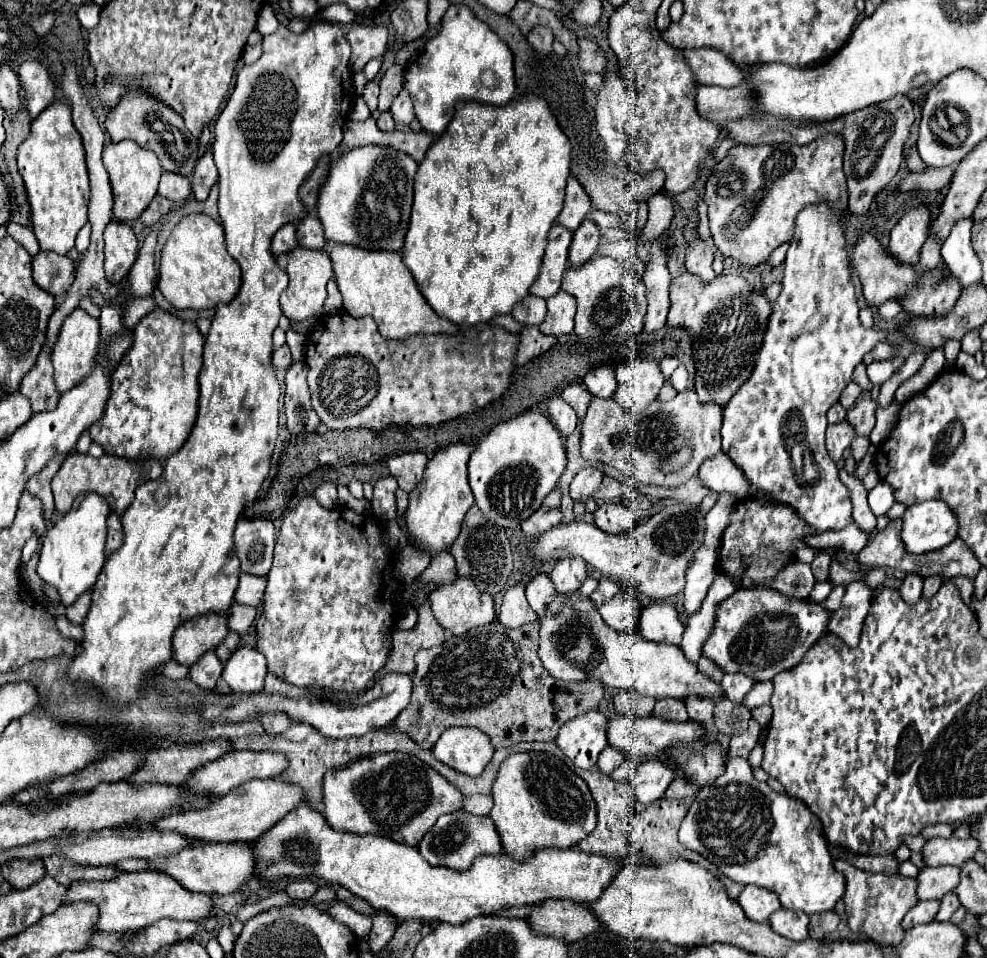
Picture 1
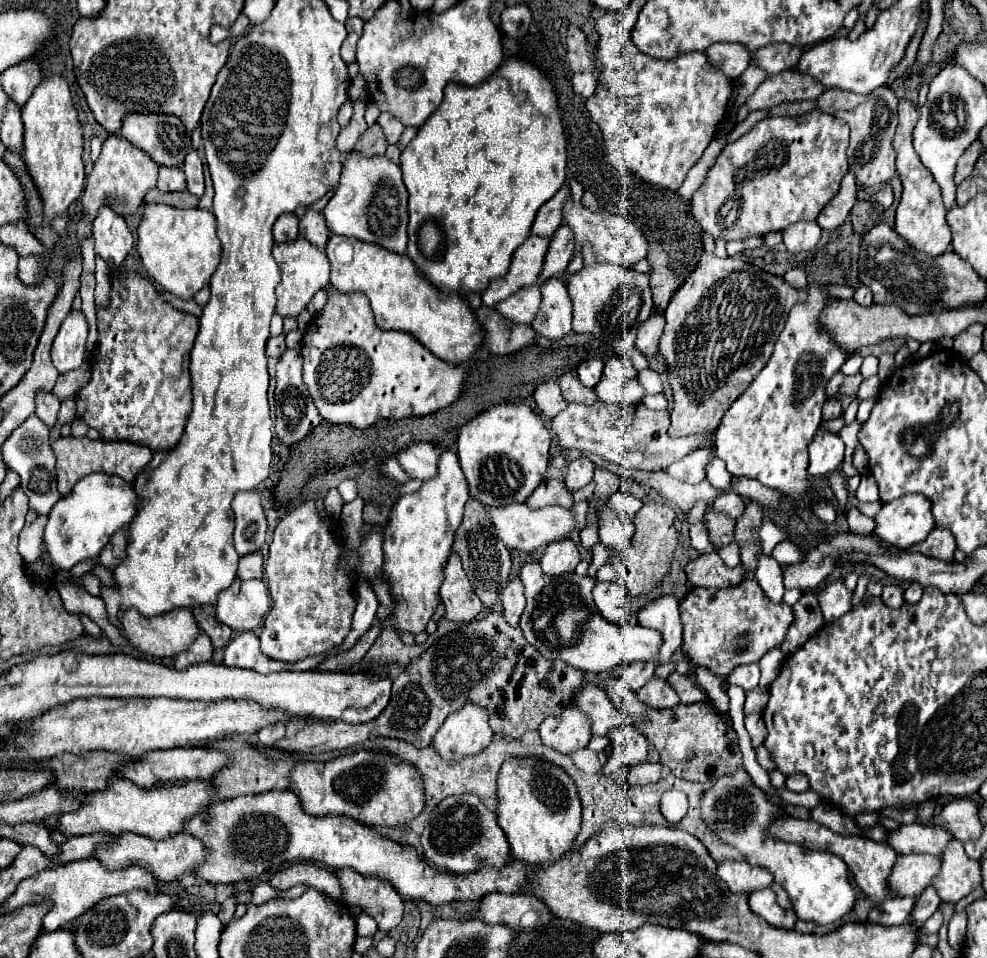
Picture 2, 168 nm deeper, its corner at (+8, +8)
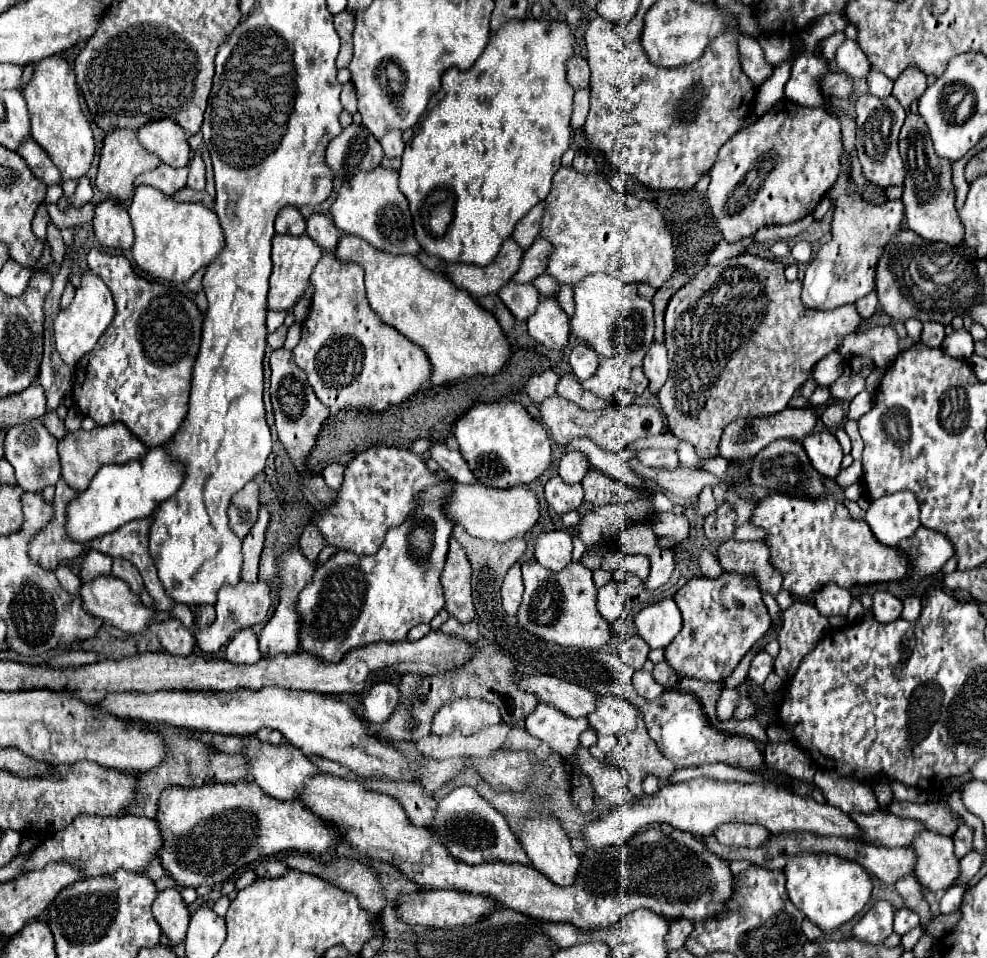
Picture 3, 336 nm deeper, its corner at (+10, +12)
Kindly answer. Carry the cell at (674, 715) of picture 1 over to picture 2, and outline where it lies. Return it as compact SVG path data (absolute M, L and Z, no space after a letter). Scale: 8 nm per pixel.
M651 678L649 684L637 690L637 698L651 708L673 708L675 704L679 704L677 692L669 686L667 680L661 678Z

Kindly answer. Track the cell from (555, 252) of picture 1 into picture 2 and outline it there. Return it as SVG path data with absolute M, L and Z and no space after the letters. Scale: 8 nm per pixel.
M529 236L517 252L513 252L513 260L509 272L501 280L493 280L485 292L481 292L481 300L485 306L495 306L499 300L505 300L513 292L523 286L535 284L539 280L539 272L545 260L545 252L549 248L549 240L541 236Z

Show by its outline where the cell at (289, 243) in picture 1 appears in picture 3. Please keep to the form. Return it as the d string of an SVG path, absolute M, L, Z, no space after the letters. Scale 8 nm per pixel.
M285 206L275 220L275 232L277 234L291 234L291 236L299 236L305 232L305 218L301 216L301 212L293 206Z

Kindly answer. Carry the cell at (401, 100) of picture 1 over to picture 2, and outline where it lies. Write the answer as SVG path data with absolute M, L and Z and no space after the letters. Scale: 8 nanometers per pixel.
M383 112L383 114L377 118L377 124L383 128L385 138L387 138L387 144L397 144L397 142L399 142L405 126L403 126L397 118L393 118L389 112Z

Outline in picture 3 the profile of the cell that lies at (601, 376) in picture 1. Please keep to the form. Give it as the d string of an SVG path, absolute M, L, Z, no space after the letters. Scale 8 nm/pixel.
M577 344L569 354L569 364L573 368L573 374L583 382L583 380L587 380L595 374L599 358L597 358L597 352L591 346Z

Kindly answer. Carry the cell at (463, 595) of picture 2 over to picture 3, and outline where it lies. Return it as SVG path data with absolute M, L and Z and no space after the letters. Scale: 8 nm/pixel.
M451 538L447 562L441 574L441 586L445 590L445 610L459 622L471 622L475 616L471 598L471 564L461 544Z

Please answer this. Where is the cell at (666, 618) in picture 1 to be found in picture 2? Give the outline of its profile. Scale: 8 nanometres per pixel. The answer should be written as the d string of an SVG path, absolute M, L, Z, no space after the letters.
M661 596L659 600L653 600L645 608L637 612L637 620L645 628L653 628L661 632L663 644L661 644L661 664L667 664L671 656L681 646L681 618L679 618L679 602L675 596Z

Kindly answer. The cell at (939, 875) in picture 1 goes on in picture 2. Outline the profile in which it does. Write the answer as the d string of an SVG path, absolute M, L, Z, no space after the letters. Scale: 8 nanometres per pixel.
M931 854L899 856L887 880L891 898L919 896L927 886L931 886L931 880L939 870L941 860L937 856Z

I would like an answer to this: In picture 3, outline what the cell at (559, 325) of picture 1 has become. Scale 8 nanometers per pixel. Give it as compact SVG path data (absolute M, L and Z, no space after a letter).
M555 296L541 298L537 312L527 322L529 336L549 350L565 348L569 338L569 316Z

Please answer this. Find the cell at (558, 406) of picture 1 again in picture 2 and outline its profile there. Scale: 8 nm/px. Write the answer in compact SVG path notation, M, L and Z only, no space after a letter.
M543 382L543 384L539 384L535 388L533 398L535 398L537 408L541 410L541 414L545 414L547 418L557 416L567 406L567 402L565 402L565 398L561 394L561 388L559 388L559 382Z

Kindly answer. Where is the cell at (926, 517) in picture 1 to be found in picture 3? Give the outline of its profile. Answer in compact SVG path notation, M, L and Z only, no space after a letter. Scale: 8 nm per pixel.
M895 492L873 500L865 522L871 526L875 538L887 546L897 546L901 540L915 534L921 526L919 522L921 506L911 492Z

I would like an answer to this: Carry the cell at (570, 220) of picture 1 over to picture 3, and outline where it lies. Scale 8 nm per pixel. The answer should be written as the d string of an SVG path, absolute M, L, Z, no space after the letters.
M541 202L539 206L535 206L535 208L515 226L513 238L515 238L519 244L523 244L523 248L529 248L529 246L535 242L535 238L539 236L543 212L545 212L545 202Z

